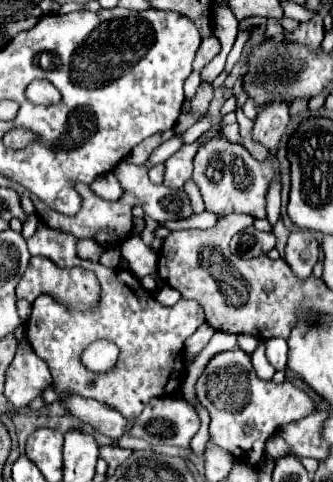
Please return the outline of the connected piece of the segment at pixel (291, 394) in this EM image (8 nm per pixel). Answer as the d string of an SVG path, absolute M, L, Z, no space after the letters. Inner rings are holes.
M240 348L218 352L206 364L196 382L196 396L210 412L210 440L250 466L262 462L264 444L274 430L314 412L314 402L306 392L294 386L294 382L262 382L252 368L250 356Z

